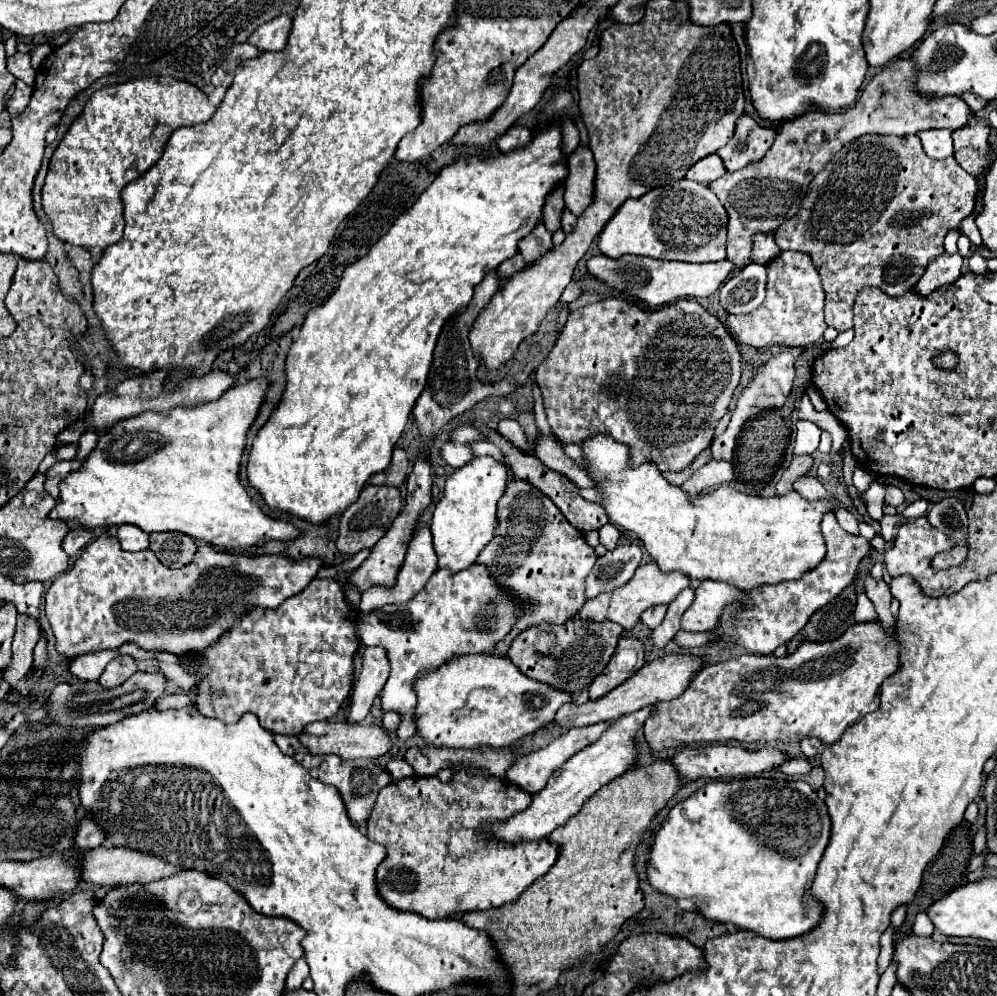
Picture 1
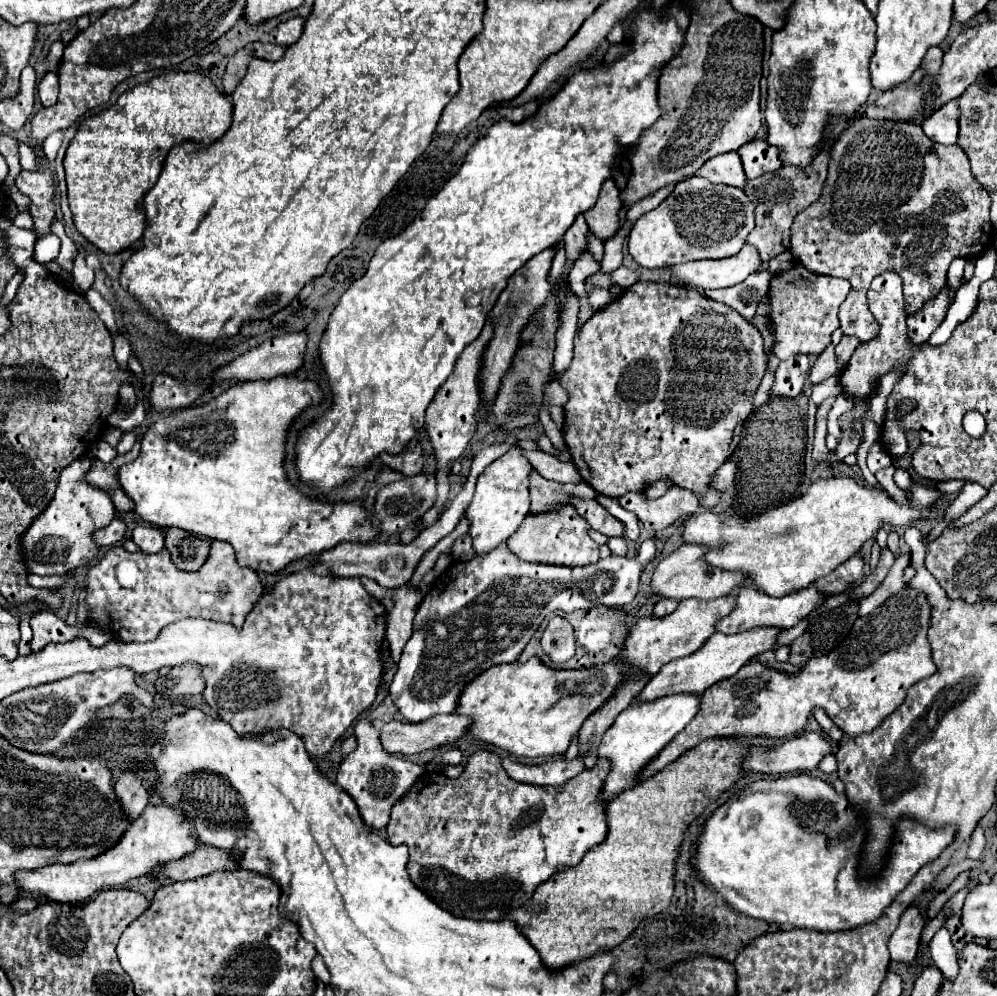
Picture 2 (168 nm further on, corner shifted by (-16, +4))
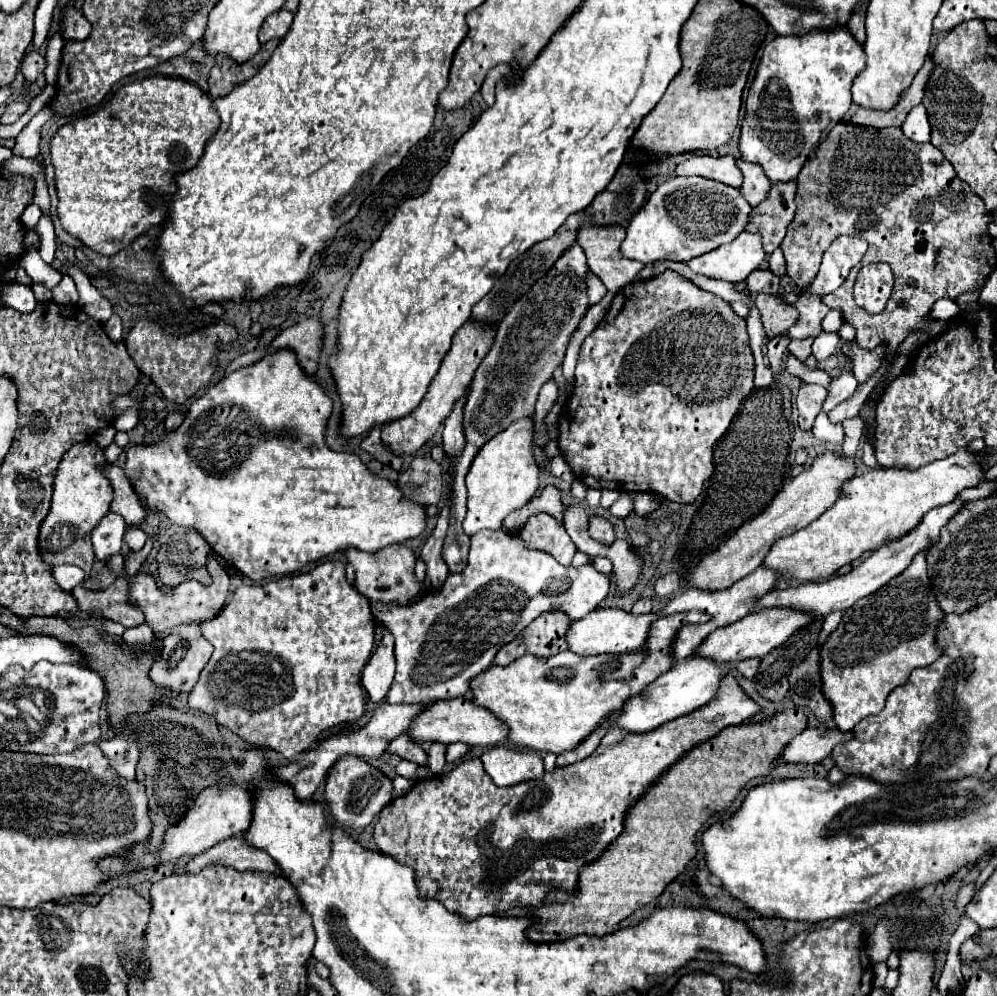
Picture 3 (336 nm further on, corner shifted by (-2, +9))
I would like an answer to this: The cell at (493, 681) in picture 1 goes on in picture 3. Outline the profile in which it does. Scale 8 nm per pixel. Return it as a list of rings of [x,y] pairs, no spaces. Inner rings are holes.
[[[688,611],[688,613],[674,613],[668,617],[662,617],[654,621],[654,627],[650,629],[650,643],[646,645],[646,651],[638,655],[598,655],[598,657],[582,657],[574,655],[572,651],[558,653],[548,659],[538,659],[534,655],[522,655],[520,659],[512,661],[508,667],[488,667],[480,675],[476,675],[470,681],[472,701],[490,713],[494,713],[506,727],[508,727],[508,741],[520,749],[530,749],[536,753],[562,753],[568,749],[574,749],[586,735],[590,735],[604,717],[616,715],[622,709],[622,703],[630,697],[642,691],[646,683],[652,683],[658,679],[658,675],[666,673],[674,659],[670,655],[670,643],[678,631],[678,627],[686,623],[702,623],[708,615],[702,611]]]

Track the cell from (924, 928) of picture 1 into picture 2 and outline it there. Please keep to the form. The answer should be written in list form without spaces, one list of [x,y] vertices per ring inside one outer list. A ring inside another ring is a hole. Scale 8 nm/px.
[[[942,926],[932,942],[930,942],[930,956],[936,964],[936,968],[944,974],[946,980],[954,980],[956,978],[956,968],[958,968],[958,952],[950,942],[950,932]]]

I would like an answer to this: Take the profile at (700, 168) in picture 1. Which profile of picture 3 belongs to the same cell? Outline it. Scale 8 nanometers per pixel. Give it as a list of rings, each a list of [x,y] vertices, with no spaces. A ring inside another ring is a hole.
[[[690,155],[688,159],[684,159],[676,167],[676,175],[682,175],[682,177],[698,175],[698,177],[720,181],[720,183],[730,185],[730,187],[742,185],[742,173],[738,173],[738,167],[734,163],[732,155],[720,155],[720,157]]]

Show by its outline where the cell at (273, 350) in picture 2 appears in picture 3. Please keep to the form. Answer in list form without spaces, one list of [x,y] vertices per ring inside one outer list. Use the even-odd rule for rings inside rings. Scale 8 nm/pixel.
[[[316,317],[302,319],[296,325],[280,331],[274,341],[268,345],[266,353],[290,349],[296,357],[300,367],[314,375],[318,369],[318,353],[320,353],[320,339],[322,339],[322,325]]]

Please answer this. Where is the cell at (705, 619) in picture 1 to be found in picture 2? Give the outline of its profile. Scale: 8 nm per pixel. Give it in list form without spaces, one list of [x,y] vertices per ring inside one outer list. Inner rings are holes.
[[[816,586],[804,588],[800,592],[782,596],[782,598],[772,598],[764,592],[752,590],[752,588],[740,588],[738,596],[736,596],[736,608],[732,614],[728,614],[726,618],[722,618],[716,626],[718,632],[722,634],[738,634],[744,630],[752,630],[758,626],[776,626],[776,628],[792,628],[796,624],[800,624],[806,616],[810,616],[814,610],[822,608],[826,602],[826,594],[822,594]]]

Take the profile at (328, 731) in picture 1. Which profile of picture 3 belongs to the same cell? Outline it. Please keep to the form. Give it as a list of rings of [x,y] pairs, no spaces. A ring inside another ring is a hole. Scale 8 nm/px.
[[[464,695],[458,699],[450,699],[446,703],[432,703],[424,711],[420,711],[408,727],[408,737],[414,739],[416,743],[436,741],[448,745],[448,743],[462,741],[466,745],[496,745],[506,739],[506,729],[502,729],[502,723],[498,723],[498,719],[490,715],[490,711],[482,711],[482,707],[474,707],[474,703],[470,703],[470,697]]]

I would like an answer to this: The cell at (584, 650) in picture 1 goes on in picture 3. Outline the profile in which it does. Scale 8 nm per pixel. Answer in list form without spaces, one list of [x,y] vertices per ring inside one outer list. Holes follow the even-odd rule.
[[[562,611],[542,613],[516,639],[506,643],[498,651],[494,665],[508,665],[524,653],[548,659],[560,651],[566,651],[566,631],[570,629],[570,625],[572,619],[566,617],[566,613]]]

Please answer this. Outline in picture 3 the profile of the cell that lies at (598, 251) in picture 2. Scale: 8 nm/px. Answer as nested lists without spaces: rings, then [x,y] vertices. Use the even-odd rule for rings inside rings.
[[[588,271],[588,299],[590,299],[590,303],[598,303],[604,295],[606,295],[604,283],[592,271]]]

